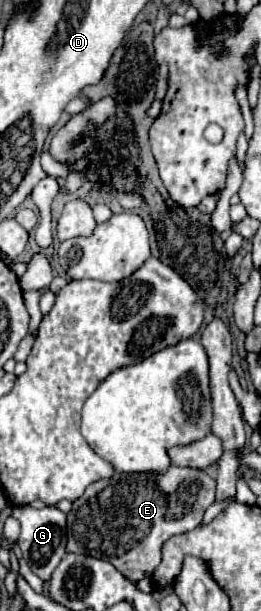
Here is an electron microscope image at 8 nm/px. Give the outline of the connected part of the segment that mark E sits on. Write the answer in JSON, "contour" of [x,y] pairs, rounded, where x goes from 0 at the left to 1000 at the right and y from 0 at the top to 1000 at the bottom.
{"contour":[[[651,763],[636,776],[437,776],[414,786],[375,786],[330,799],[330,805],[284,818],[261,838],[261,890],[253,903],[330,907],[383,917],[421,917],[421,923],[467,936],[490,949],[529,953],[582,943],[621,917],[621,894],[659,877],[743,867],[789,831],[820,822],[828,789],[782,769],[728,769],[690,763]]]}

